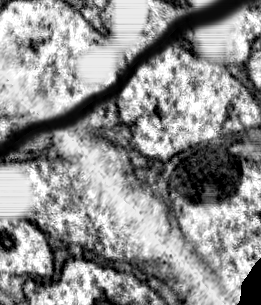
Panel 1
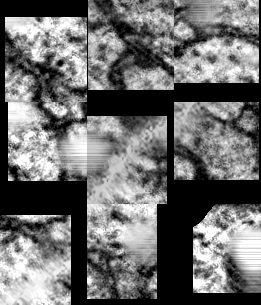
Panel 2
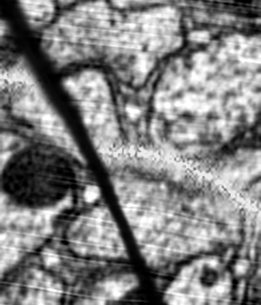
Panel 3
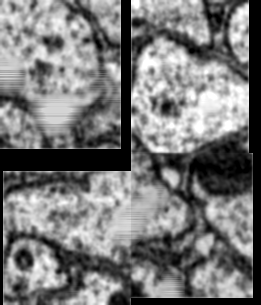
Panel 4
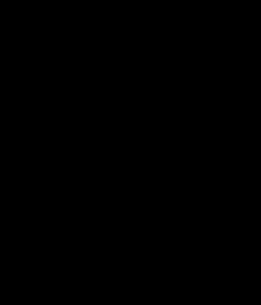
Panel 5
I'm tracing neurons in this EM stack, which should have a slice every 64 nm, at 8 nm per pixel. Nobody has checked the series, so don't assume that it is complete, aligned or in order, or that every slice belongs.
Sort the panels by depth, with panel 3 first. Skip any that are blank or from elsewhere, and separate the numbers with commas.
3, 4, 2, 1

